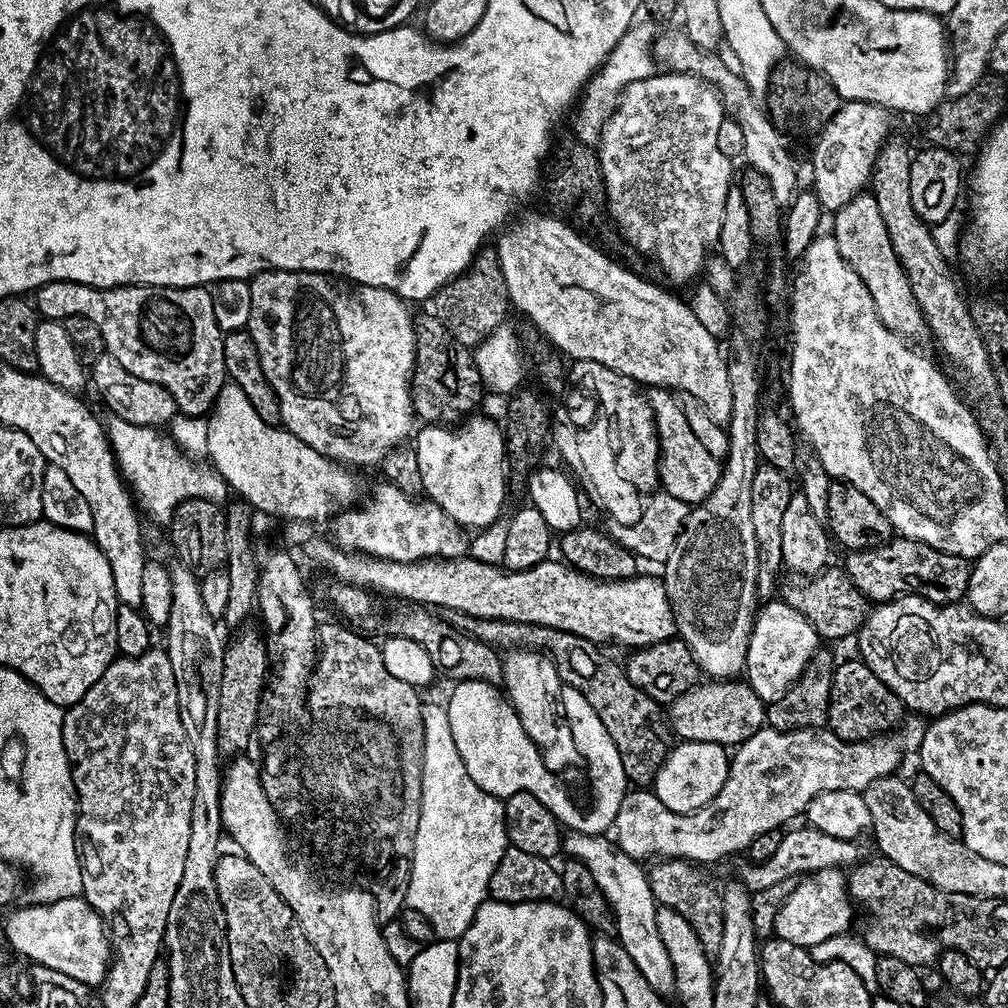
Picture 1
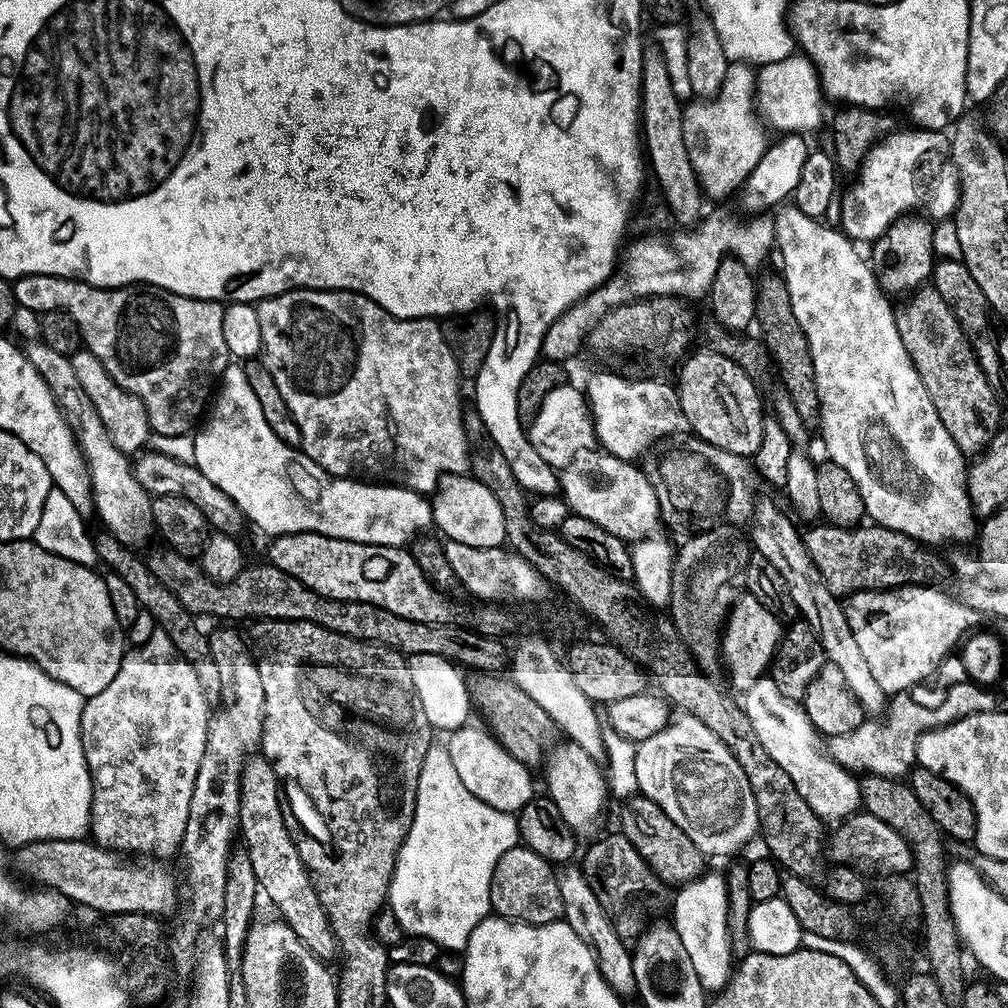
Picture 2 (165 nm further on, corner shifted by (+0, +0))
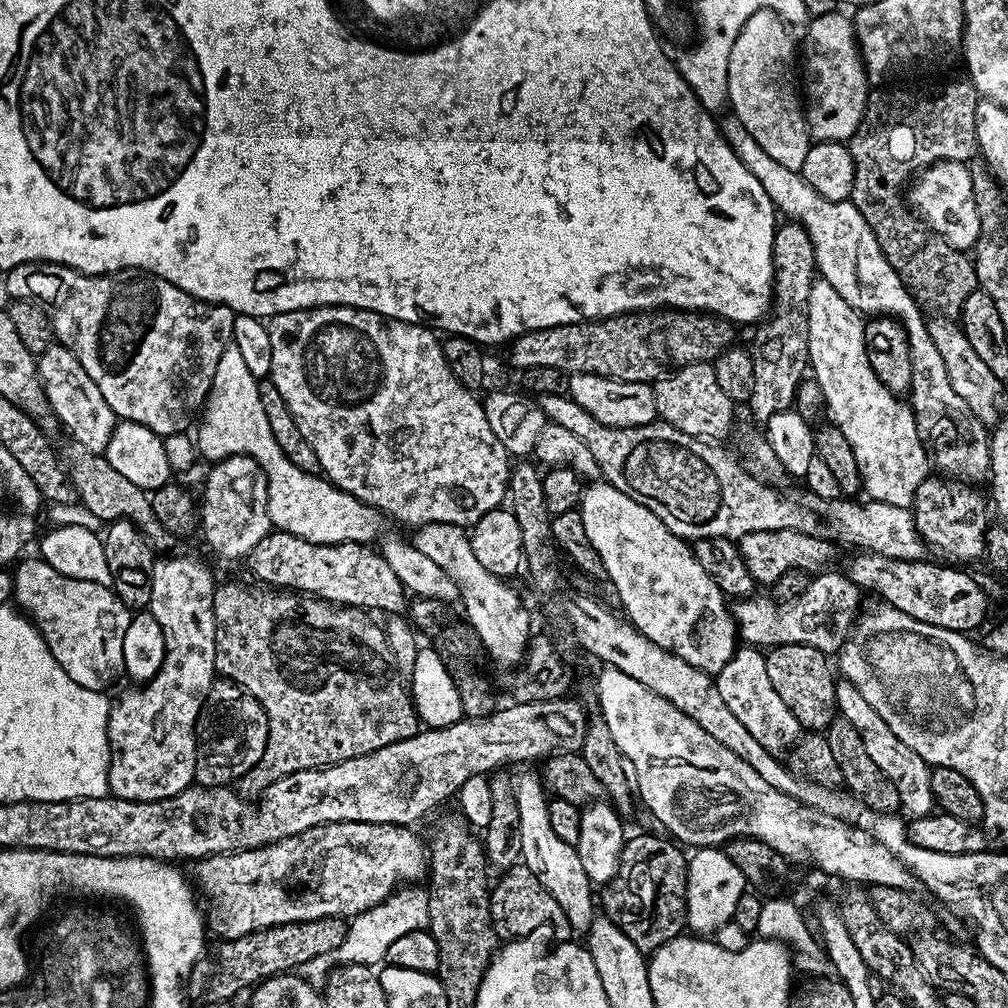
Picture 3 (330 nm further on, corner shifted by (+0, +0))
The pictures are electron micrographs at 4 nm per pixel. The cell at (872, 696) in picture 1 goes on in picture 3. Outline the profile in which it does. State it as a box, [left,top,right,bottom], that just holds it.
[764,644,838,733]

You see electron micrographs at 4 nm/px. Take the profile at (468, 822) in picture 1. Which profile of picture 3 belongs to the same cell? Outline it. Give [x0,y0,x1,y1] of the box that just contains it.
[296,886,428,990]

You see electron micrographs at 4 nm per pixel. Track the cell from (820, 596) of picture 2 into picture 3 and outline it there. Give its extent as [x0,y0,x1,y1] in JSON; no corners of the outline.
[836,679,933,818]

